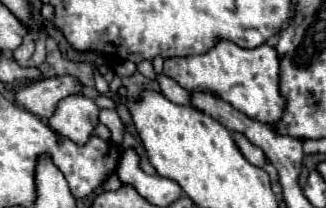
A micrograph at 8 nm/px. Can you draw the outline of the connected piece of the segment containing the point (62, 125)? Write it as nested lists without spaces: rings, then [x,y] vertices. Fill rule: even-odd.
[[[70,94],[62,98],[62,102],[58,102],[56,112],[48,120],[48,124],[58,134],[74,140],[76,144],[84,144],[98,124],[98,106],[92,98]]]

